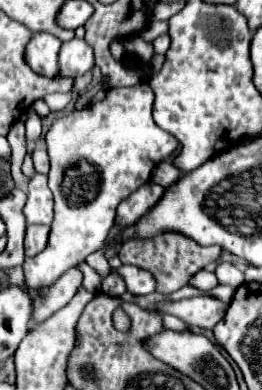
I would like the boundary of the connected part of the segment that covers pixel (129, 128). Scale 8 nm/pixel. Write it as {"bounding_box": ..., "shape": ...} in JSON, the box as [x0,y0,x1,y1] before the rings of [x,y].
{"bounding_box":[24,81,178,287],"shape":[[[142,81],[136,87],[112,89],[102,101],[96,101],[82,111],[64,115],[52,123],[50,131],[46,133],[46,145],[50,155],[48,187],[54,195],[54,221],[48,247],[40,255],[26,257],[24,261],[26,287],[48,287],[48,283],[54,283],[70,267],[84,261],[90,253],[98,251],[104,245],[110,227],[114,225],[118,203],[150,179],[150,173],[158,161],[172,157],[178,145],[176,137],[156,127],[152,119],[152,103],[152,89]]]}

